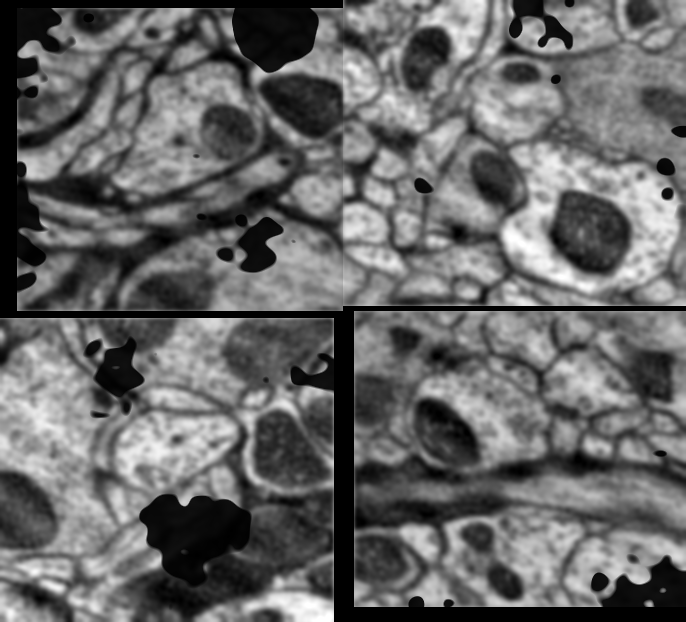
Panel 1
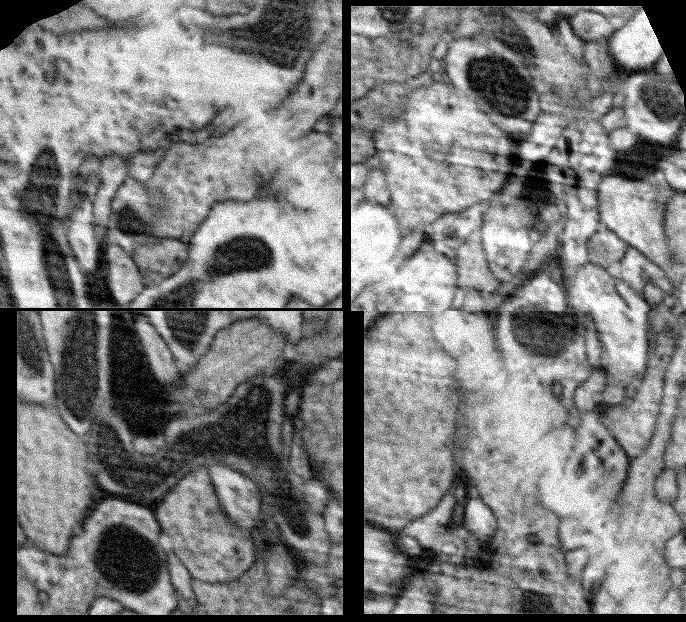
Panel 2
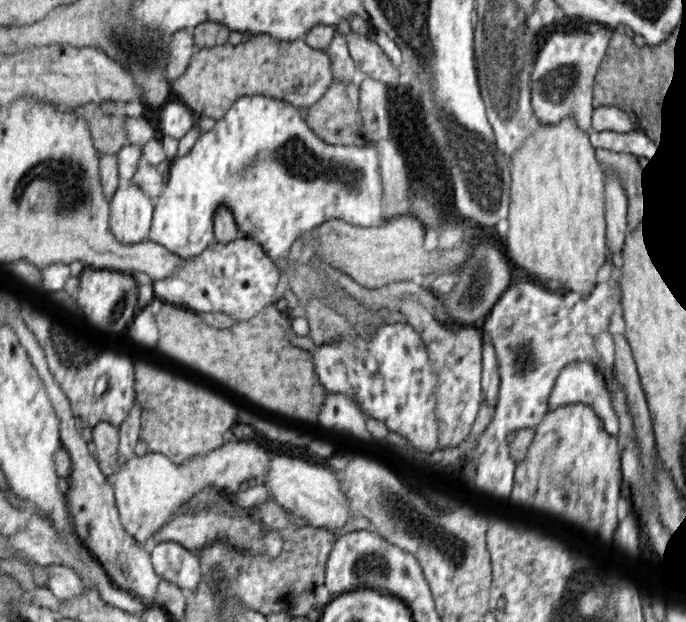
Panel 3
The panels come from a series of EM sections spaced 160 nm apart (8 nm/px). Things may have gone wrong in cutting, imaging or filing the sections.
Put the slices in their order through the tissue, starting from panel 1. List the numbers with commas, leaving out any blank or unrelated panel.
1, 2, 3

